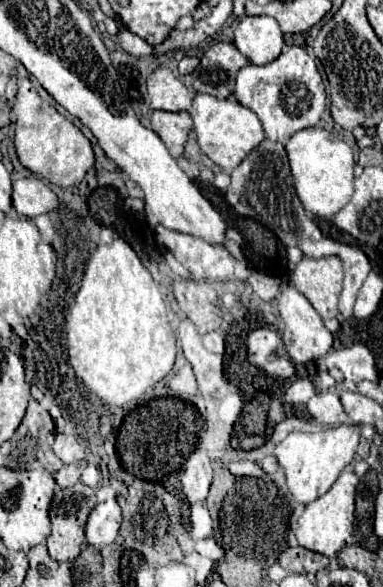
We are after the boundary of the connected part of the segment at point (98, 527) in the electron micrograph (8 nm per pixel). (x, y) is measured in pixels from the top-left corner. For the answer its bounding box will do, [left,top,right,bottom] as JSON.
[86,499,122,547]

